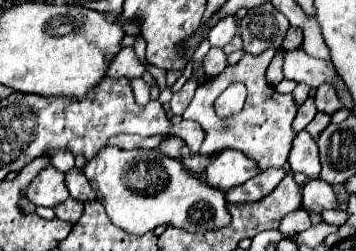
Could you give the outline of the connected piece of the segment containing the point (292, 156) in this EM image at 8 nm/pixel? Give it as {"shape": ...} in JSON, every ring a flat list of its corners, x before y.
{"shape":[[301,131,301,133,295,135,293,147,291,147,291,153,289,153,289,163,291,163,293,171,299,171,307,177,319,175,321,165,319,165,317,143,307,131]]}

